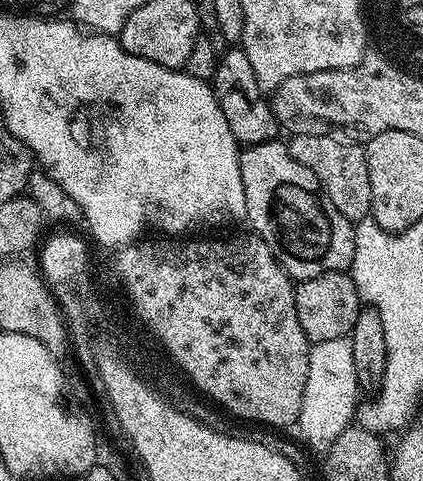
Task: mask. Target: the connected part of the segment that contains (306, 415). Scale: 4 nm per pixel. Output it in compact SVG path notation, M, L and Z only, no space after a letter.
M350 338L311 344L310 369L306 373L306 389L302 393L302 409L298 420L301 437L312 447L327 449L353 422L358 406L356 395L360 394Z

